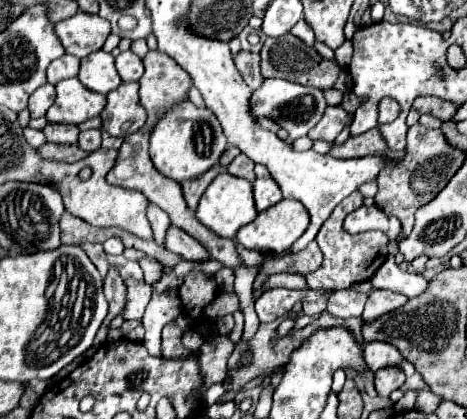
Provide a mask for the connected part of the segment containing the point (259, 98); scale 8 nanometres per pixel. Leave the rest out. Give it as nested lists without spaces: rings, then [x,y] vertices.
[[[265,79],[263,85],[259,89],[255,89],[249,99],[249,111],[253,111],[253,117],[255,119],[261,119],[261,117],[273,119],[275,123],[279,123],[279,127],[283,127],[289,133],[291,141],[307,135],[309,129],[315,127],[317,121],[323,117],[325,107],[327,107],[327,103],[325,103],[321,89],[289,83],[285,79]]]

